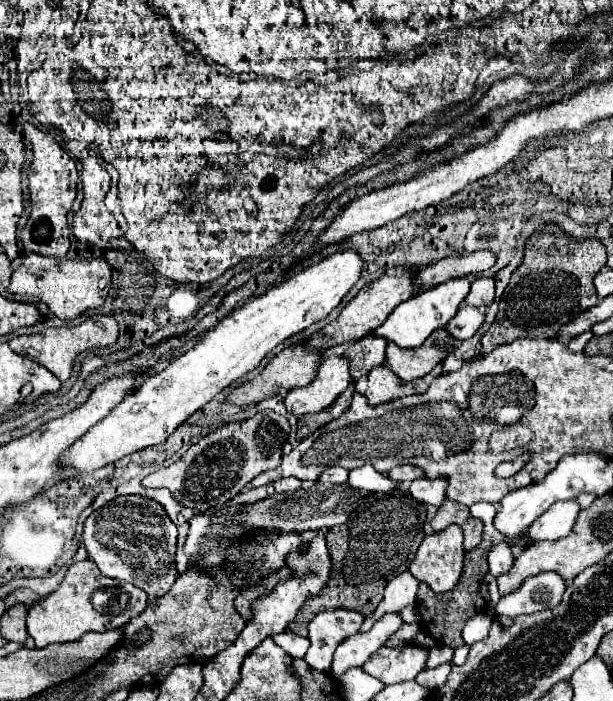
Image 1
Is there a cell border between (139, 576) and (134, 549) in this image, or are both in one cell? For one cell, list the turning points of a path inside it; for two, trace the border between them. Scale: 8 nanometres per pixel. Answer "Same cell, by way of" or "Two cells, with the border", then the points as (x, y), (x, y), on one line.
Same cell, by way of (147, 564)

